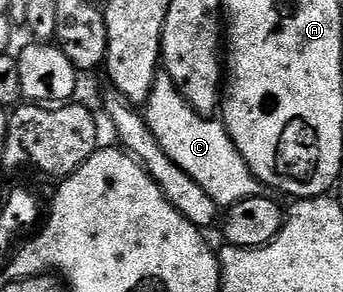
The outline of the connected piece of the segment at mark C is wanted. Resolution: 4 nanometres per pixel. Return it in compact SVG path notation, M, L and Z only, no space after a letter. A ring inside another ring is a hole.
M158 73L149 101L144 103L143 117L159 148L163 148L163 152L167 152L167 156L171 156L171 160L175 160L175 164L179 164L179 168L183 168L218 207L228 208L244 198L255 198L262 193L261 181L249 170L239 148L235 148L225 131L224 121L195 112L195 108L183 100L169 74Z

